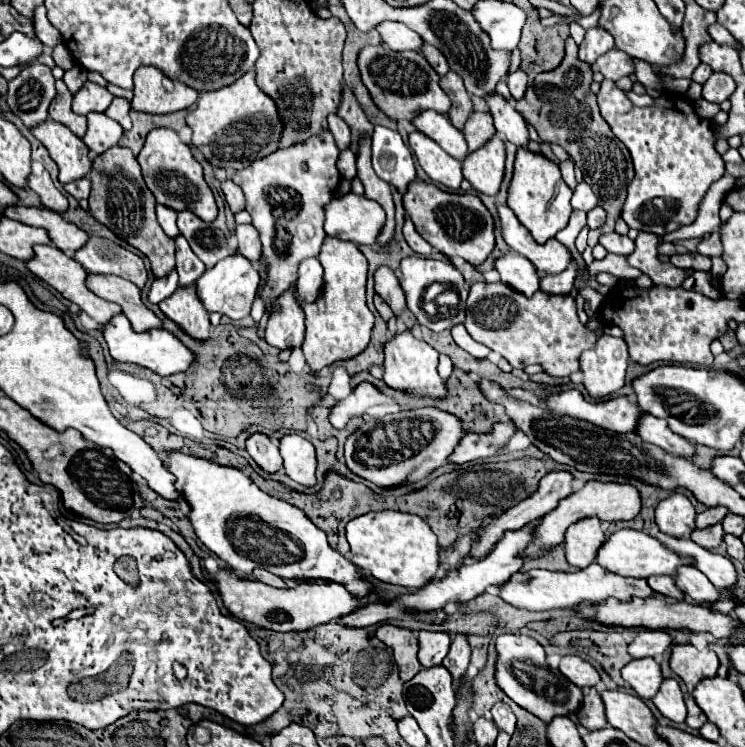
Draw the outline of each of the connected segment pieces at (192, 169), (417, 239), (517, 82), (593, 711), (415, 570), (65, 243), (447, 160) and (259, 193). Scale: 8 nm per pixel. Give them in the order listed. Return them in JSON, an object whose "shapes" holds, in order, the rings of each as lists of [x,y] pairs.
{"shapes":[[[[154,128],[142,152],[138,154],[138,164],[142,168],[144,182],[148,190],[154,194],[156,202],[162,206],[168,206],[176,212],[190,210],[204,222],[214,222],[218,216],[218,206],[214,200],[212,190],[208,188],[204,176],[202,176],[202,166],[194,160],[190,146],[180,140],[180,136],[168,128]]],[[[406,220],[404,222],[404,228],[402,228],[402,234],[404,234],[404,238],[406,238],[406,242],[408,242],[408,246],[416,252],[416,254],[420,254],[420,256],[430,256],[430,252],[432,252],[432,246],[416,232],[416,228],[414,228],[414,224],[410,222],[410,220]]],[[[516,70],[516,72],[512,72],[510,76],[508,76],[508,88],[510,88],[510,94],[516,98],[516,100],[520,100],[522,96],[524,96],[524,92],[526,92],[526,72],[524,70]]],[[[584,688],[584,700],[578,708],[578,720],[588,730],[600,730],[608,722],[604,720],[604,704],[600,700],[600,694],[596,688]]],[[[394,510],[368,512],[348,522],[346,538],[354,552],[352,562],[362,570],[368,570],[376,580],[420,590],[438,570],[436,536],[420,516]]],[[[12,204],[4,208],[4,216],[28,226],[44,228],[50,242],[64,254],[80,250],[88,240],[88,234],[84,230],[80,230],[72,222],[66,222],[58,212],[52,212],[48,208],[26,208],[22,204]]],[[[410,132],[410,148],[422,166],[422,170],[430,176],[430,180],[444,184],[446,188],[460,190],[462,182],[462,162],[444,152],[436,142],[432,142],[422,132]]],[[[324,132],[322,136],[308,140],[308,144],[296,144],[254,160],[248,168],[232,176],[232,182],[238,184],[246,196],[246,210],[252,216],[252,226],[260,234],[266,278],[258,296],[268,314],[278,310],[276,300],[296,282],[300,260],[320,254],[320,246],[326,238],[322,228],[324,204],[332,200],[334,190],[340,184],[340,172],[336,168],[338,154],[340,150],[336,148],[332,134]]]]}

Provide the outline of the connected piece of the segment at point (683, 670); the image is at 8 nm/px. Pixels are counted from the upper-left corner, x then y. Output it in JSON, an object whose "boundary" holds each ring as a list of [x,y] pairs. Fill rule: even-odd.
{"boundary":[[[676,644],[670,656],[670,668],[678,674],[686,688],[692,692],[694,684],[702,678],[716,676],[718,670],[718,656],[712,650],[698,650],[692,644]]]}

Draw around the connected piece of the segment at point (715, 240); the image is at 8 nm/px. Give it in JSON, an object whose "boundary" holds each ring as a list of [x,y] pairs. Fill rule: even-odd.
{"boundary":[[[712,232],[710,236],[702,238],[700,244],[698,244],[698,248],[696,248],[696,252],[702,254],[702,256],[710,256],[710,258],[712,258],[712,256],[722,256],[720,234],[718,234],[718,232]]]}

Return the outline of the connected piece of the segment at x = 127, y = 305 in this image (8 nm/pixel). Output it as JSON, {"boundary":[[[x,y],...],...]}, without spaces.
{"boundary":[[[88,274],[86,286],[96,296],[110,300],[110,302],[116,302],[122,308],[124,316],[130,320],[132,330],[146,332],[146,330],[162,326],[162,320],[144,306],[142,298],[140,298],[140,290],[136,284],[132,284],[124,278],[116,278],[116,276]]]}

